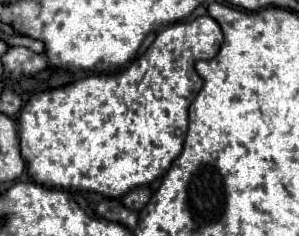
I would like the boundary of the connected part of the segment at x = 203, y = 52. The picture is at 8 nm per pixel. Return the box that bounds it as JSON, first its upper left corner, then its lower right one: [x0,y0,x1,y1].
[17,16,223,198]

